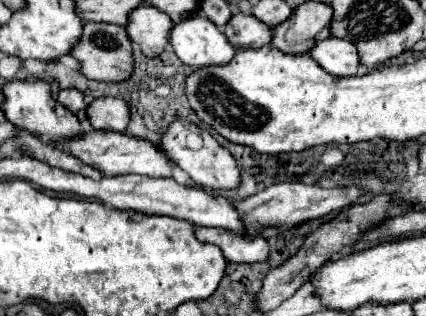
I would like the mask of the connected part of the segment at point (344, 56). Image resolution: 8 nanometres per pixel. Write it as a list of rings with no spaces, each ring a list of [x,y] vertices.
[[[325,38],[311,48],[311,58],[333,76],[355,76],[359,66],[357,48],[343,38]]]

